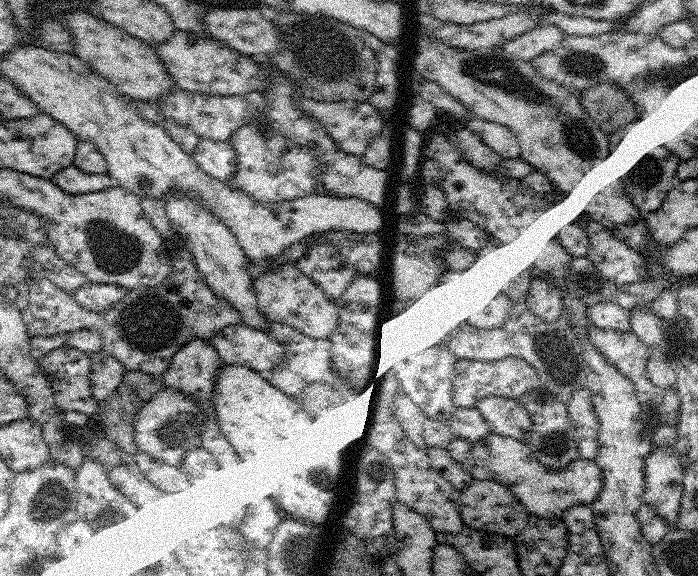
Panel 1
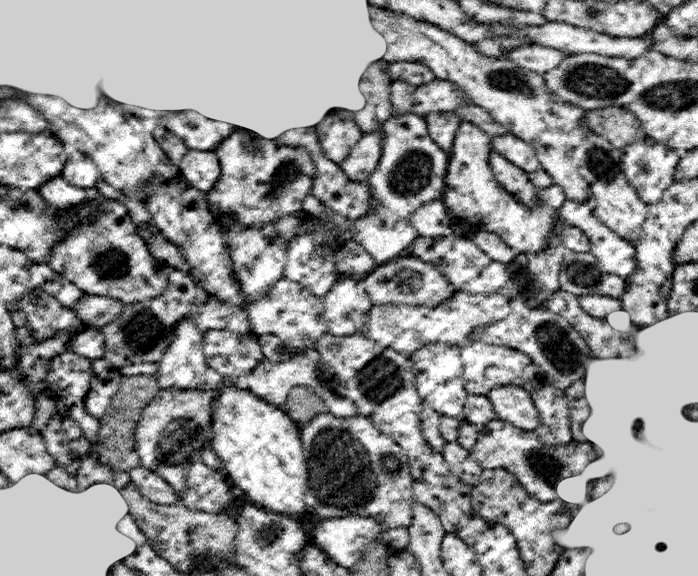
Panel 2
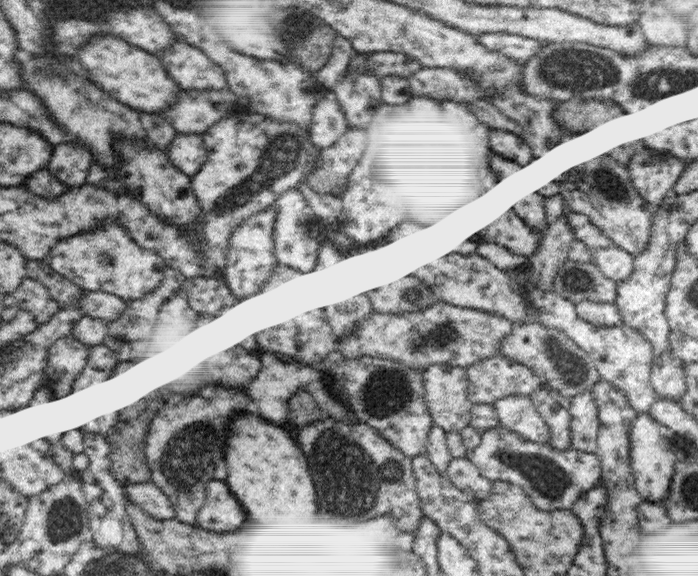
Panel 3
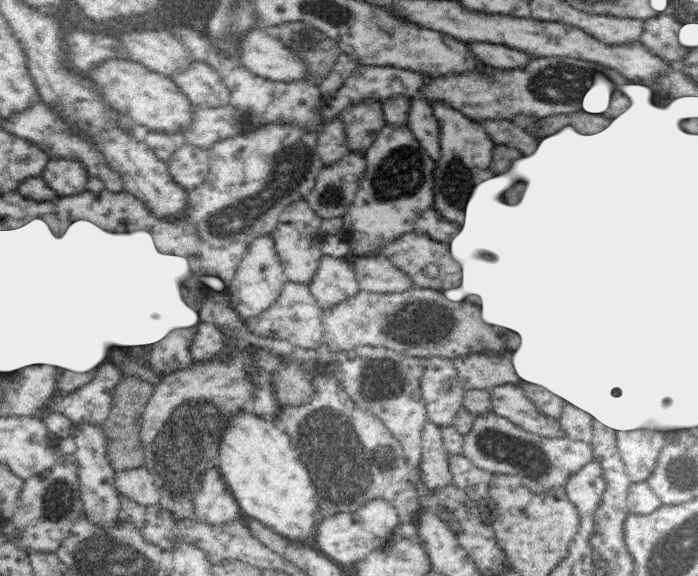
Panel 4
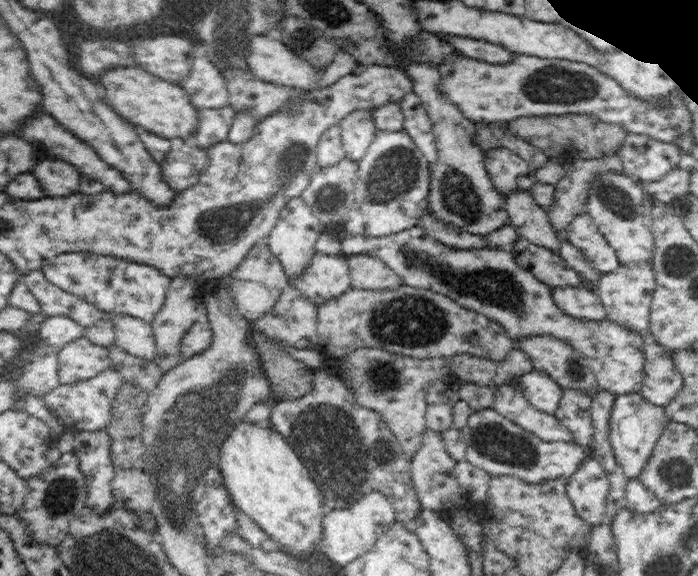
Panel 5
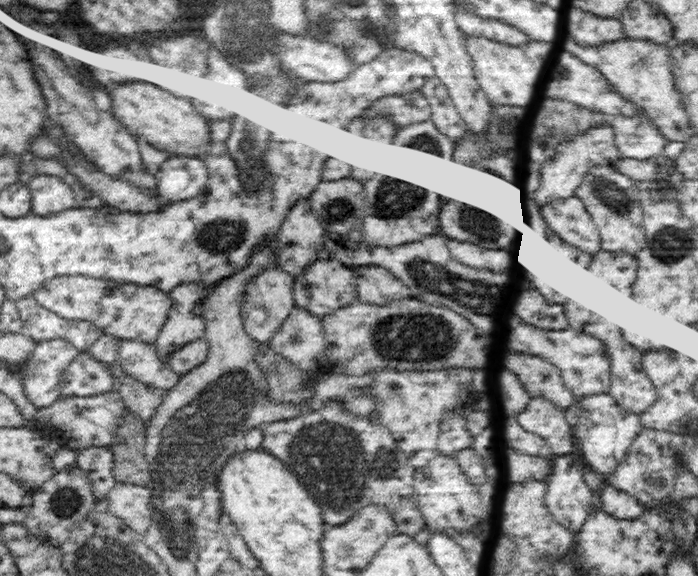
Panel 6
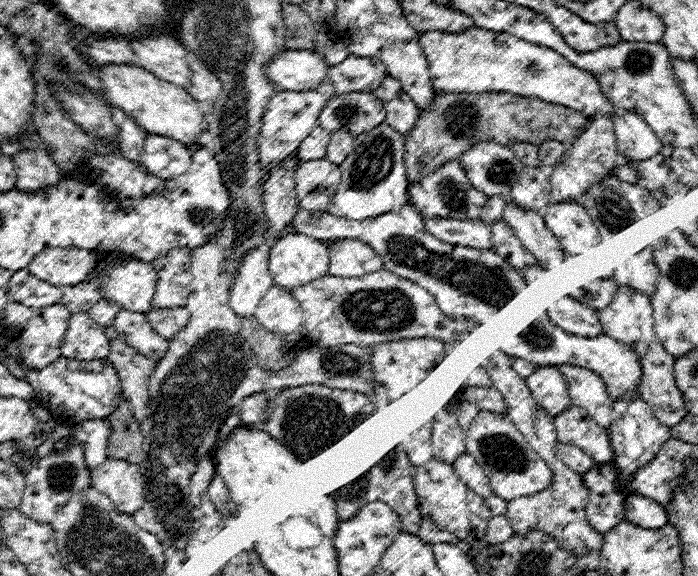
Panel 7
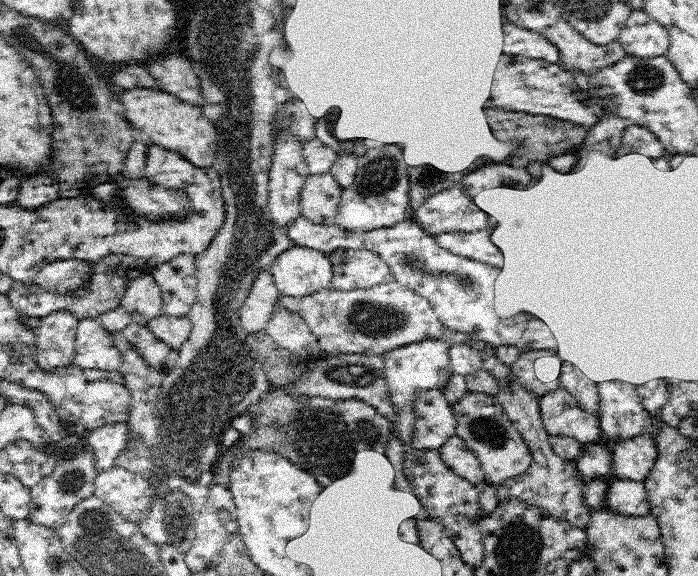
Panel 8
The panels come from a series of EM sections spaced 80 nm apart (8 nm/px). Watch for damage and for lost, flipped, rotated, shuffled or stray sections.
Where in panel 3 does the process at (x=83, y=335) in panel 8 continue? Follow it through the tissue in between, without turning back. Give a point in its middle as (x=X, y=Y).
(x=67, y=358)

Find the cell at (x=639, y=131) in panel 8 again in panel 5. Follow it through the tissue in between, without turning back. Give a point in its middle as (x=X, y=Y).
(x=646, y=159)

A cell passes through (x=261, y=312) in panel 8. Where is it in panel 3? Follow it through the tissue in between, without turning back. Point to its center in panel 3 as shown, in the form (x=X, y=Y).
(x=252, y=257)

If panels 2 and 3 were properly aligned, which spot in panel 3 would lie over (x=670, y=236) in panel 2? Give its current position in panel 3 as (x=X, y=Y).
(x=673, y=242)

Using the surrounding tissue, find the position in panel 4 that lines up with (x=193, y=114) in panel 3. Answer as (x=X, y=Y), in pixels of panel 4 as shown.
(x=200, y=129)

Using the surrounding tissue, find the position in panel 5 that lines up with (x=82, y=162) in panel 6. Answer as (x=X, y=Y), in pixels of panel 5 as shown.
(x=82, y=151)

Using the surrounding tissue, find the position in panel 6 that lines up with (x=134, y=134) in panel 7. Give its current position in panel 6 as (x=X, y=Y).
(x=146, y=157)

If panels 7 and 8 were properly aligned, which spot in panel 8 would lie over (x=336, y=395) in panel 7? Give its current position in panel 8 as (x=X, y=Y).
(x=344, y=407)

